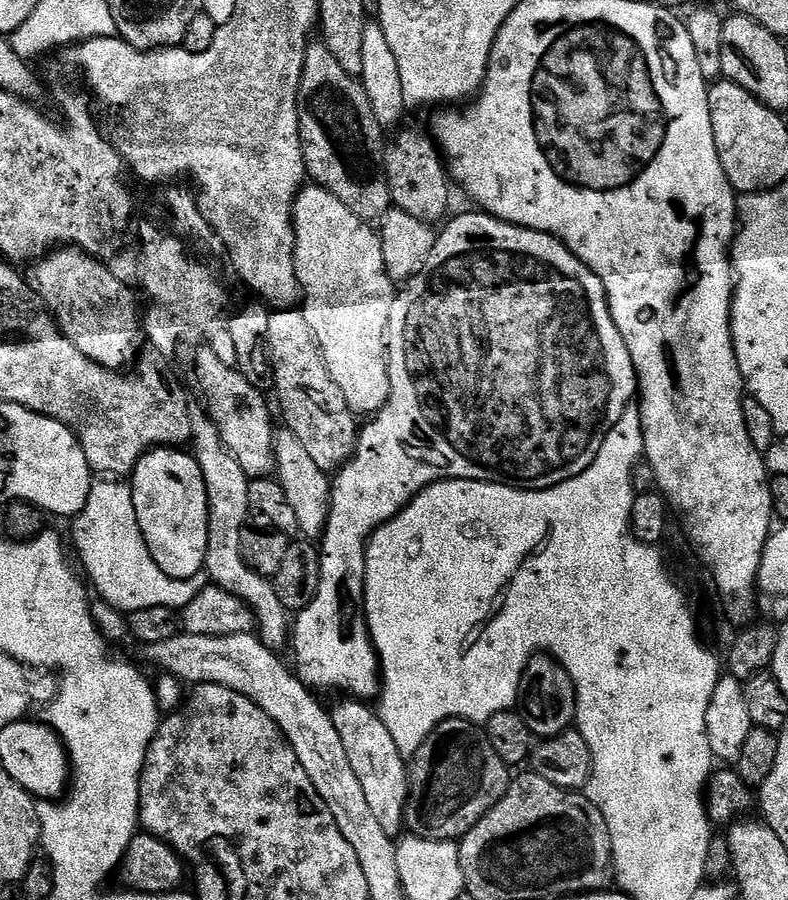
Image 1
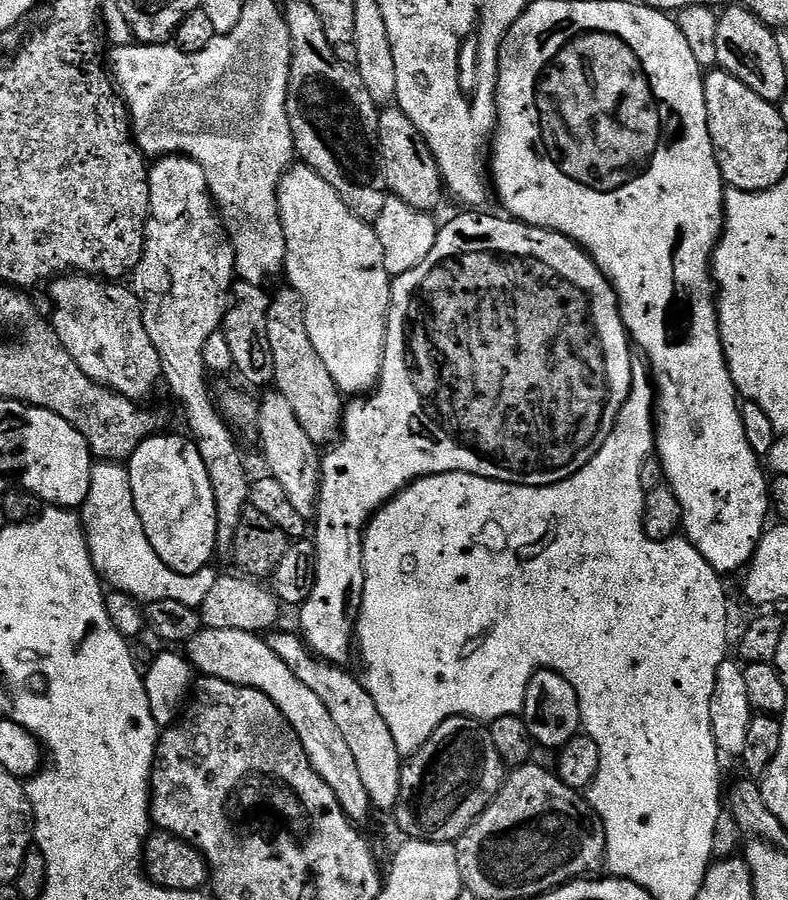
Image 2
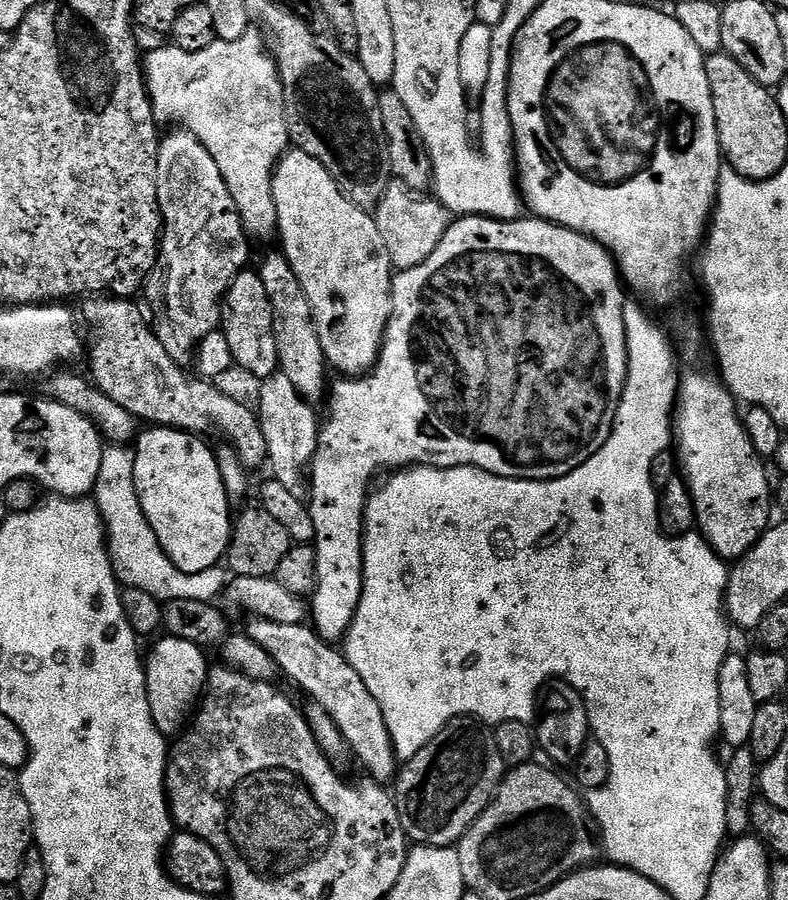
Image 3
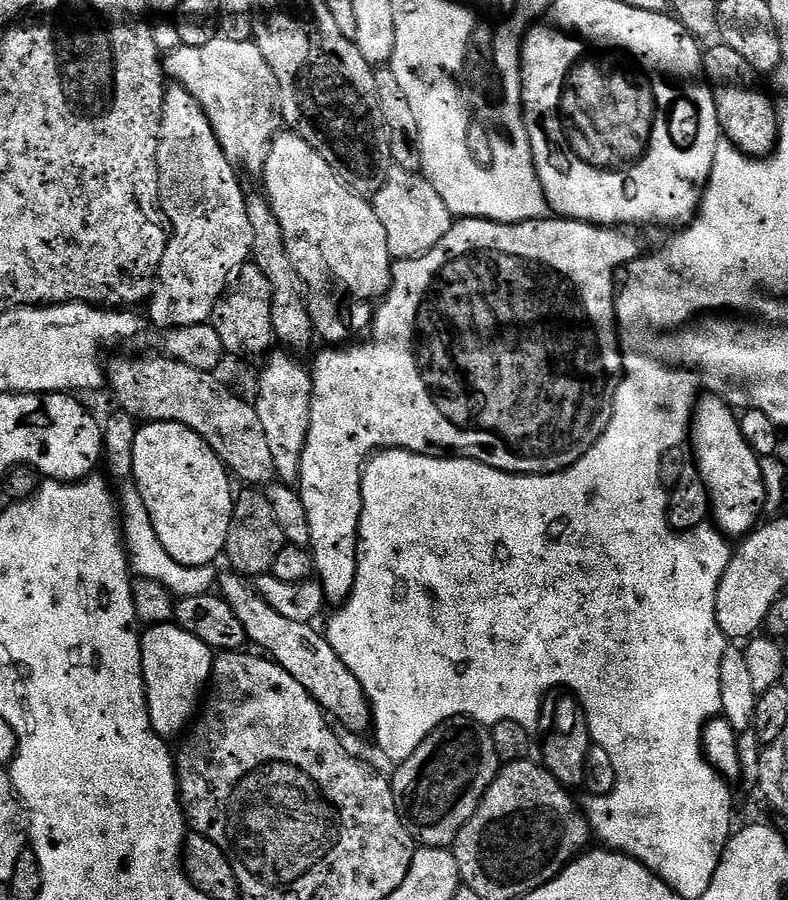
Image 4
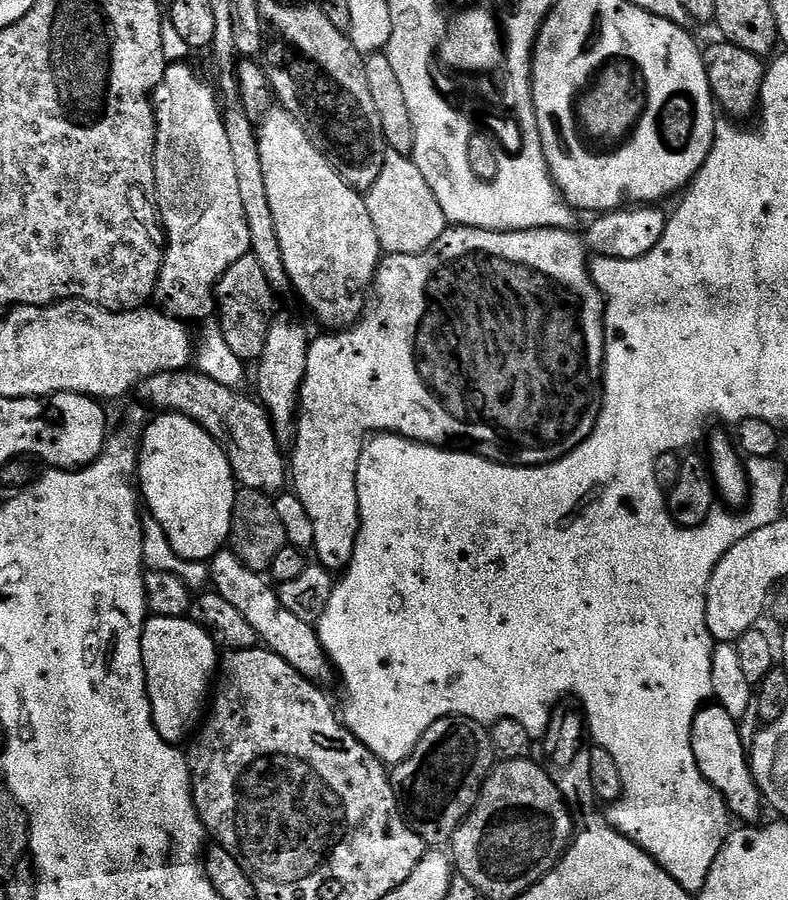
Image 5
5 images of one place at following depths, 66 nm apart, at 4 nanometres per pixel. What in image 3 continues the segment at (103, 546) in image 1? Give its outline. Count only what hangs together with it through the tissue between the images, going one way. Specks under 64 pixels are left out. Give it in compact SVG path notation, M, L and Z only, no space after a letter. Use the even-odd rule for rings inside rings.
M116 442L105 447L102 466L98 466L98 478L94 489L94 503L104 523L104 535L108 545L108 558L116 579L125 589L137 588L156 597L161 602L169 600L206 600L215 601L226 587L226 572L217 566L202 570L198 574L186 574L170 562L162 550L146 514L142 514L142 502L134 482L134 462L136 453L131 447Z

